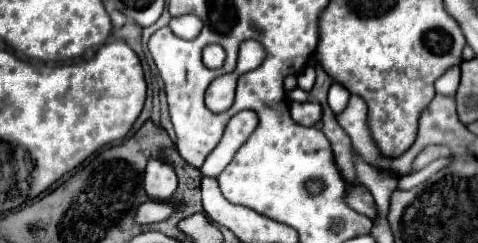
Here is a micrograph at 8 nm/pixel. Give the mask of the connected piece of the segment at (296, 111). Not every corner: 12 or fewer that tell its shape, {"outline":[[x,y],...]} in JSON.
{"outline":[[313,101],[291,103],[292,119],[303,126],[321,120],[321,105]]}

